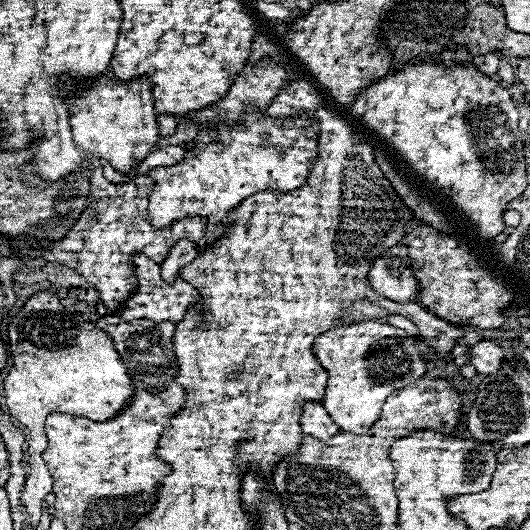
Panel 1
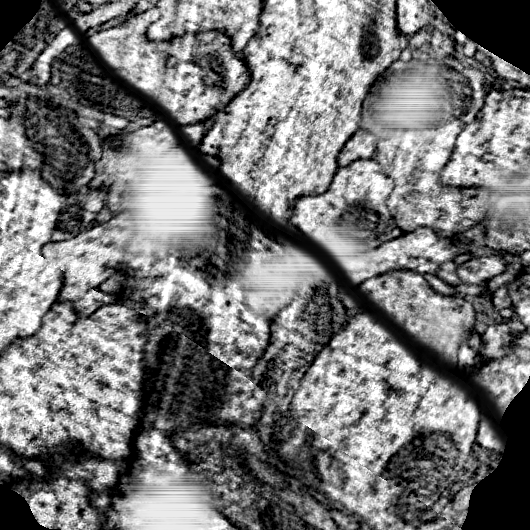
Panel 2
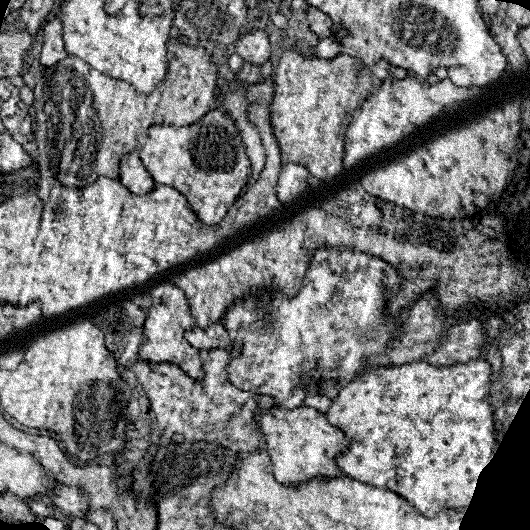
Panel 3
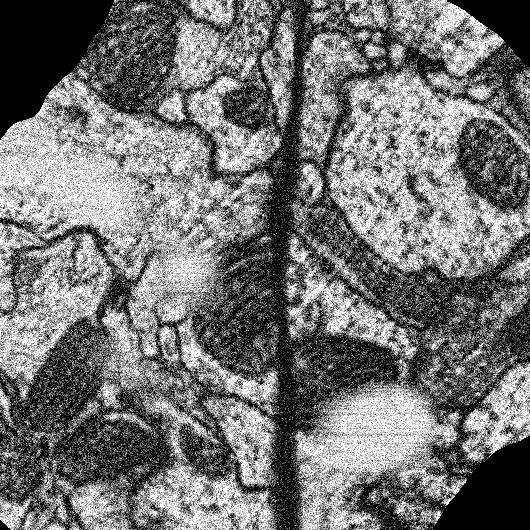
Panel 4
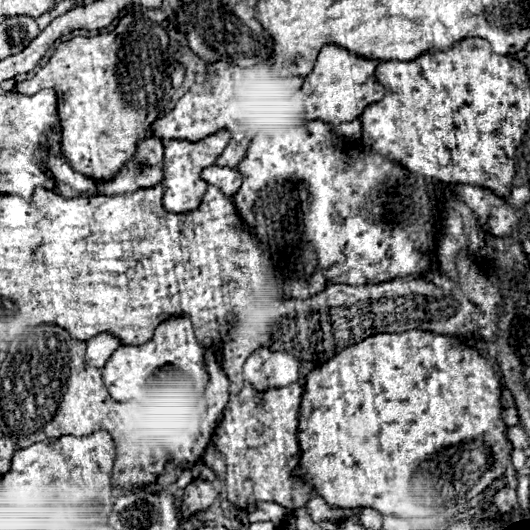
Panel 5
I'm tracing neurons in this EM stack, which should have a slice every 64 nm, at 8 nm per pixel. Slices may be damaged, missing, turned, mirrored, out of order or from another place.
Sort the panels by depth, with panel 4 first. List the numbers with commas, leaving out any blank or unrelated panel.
4, 2, 5, 3, 1

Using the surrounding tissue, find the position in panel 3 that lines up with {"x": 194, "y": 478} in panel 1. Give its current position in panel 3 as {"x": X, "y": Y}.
{"x": 40, "y": 266}

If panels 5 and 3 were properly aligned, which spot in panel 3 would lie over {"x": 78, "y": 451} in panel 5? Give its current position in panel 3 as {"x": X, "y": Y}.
{"x": 124, "y": 61}

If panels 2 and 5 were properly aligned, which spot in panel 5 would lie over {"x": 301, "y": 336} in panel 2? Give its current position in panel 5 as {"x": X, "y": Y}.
{"x": 345, "y": 319}

